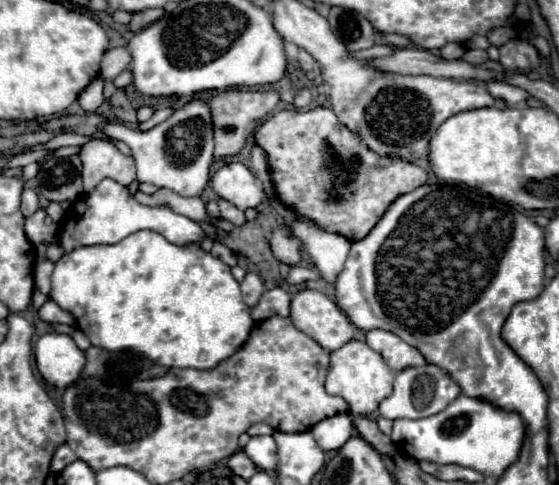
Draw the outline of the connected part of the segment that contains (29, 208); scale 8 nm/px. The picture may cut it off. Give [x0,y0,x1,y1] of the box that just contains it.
[22,189,40,215]

